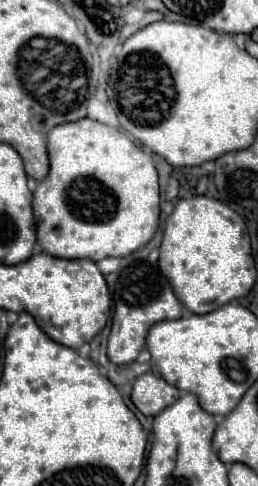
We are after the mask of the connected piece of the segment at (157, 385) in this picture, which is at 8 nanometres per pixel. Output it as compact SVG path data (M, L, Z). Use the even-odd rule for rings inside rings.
M142 374L136 378L132 388L132 402L144 416L156 416L182 396L190 392L176 390L172 384L168 384L164 378L154 374Z

